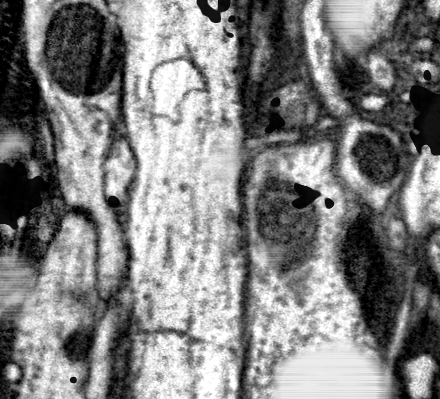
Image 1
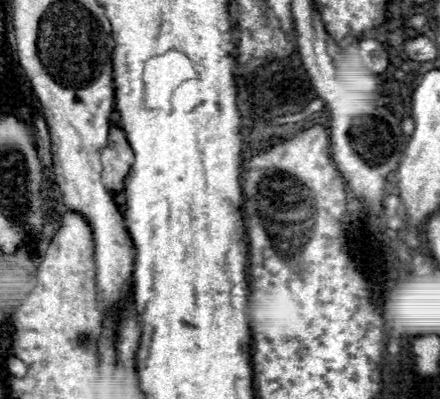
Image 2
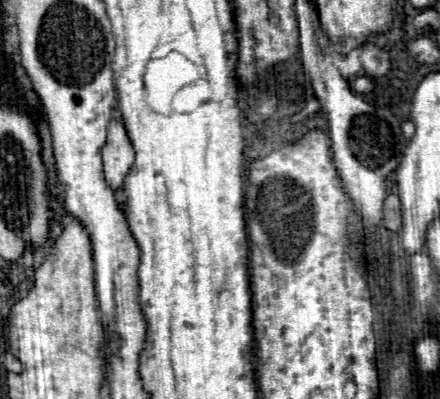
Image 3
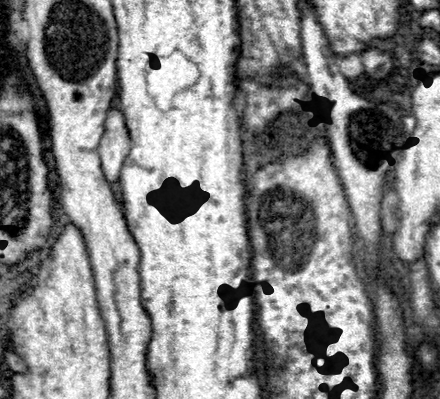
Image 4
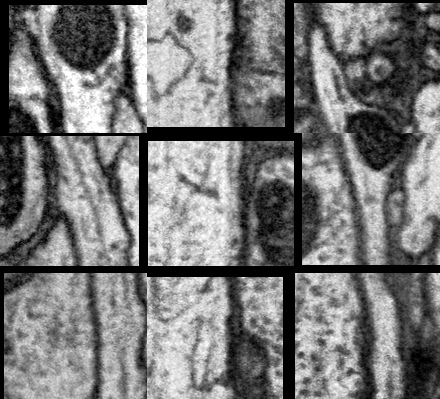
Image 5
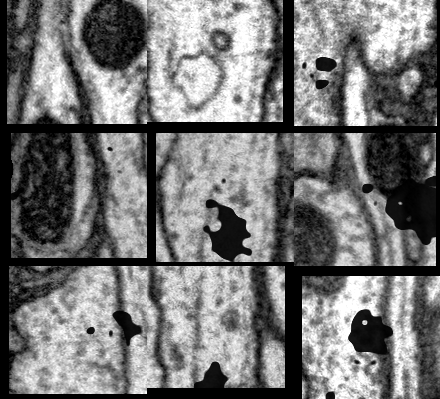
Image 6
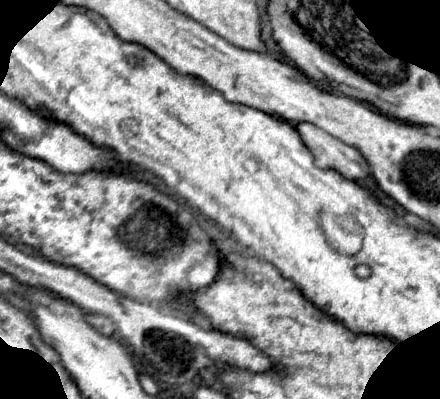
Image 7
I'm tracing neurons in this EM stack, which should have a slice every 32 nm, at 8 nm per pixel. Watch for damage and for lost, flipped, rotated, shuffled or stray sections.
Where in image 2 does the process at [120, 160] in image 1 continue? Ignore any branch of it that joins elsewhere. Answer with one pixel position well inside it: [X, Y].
[118, 157]

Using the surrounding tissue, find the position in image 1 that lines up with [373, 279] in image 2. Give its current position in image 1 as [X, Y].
[370, 300]

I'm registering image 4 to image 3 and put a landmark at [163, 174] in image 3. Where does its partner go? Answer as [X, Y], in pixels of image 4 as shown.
[157, 169]

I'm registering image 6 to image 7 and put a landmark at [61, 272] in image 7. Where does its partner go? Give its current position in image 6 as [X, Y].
[392, 320]

